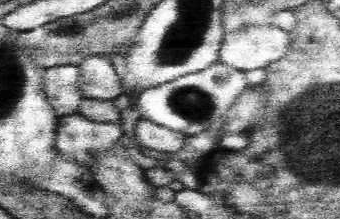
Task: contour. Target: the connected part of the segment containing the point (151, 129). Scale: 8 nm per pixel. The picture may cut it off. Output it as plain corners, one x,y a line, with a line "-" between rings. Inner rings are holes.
145,118
137,126
137,134
139,134
139,141
143,145
155,150
175,152
184,145
185,135
181,132
167,126
153,124
153,121
149,122
149,119
145,120

